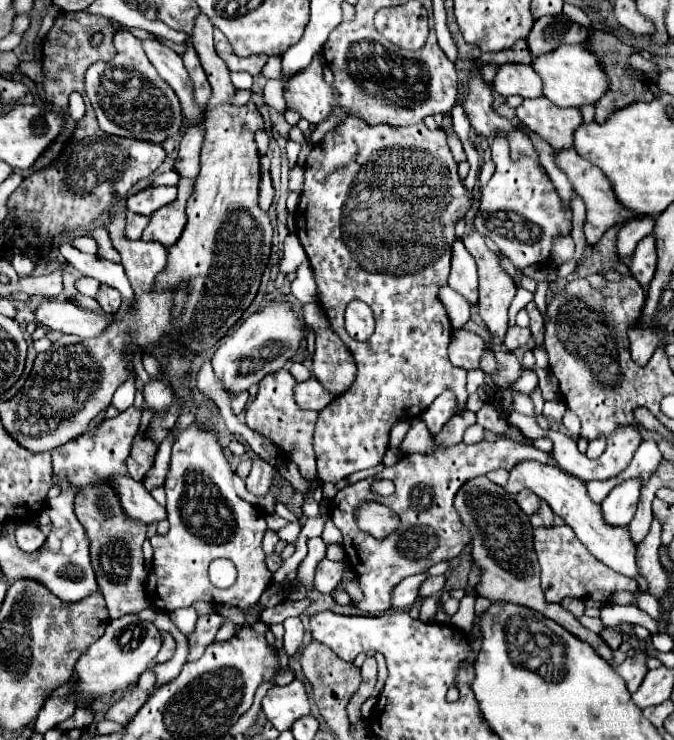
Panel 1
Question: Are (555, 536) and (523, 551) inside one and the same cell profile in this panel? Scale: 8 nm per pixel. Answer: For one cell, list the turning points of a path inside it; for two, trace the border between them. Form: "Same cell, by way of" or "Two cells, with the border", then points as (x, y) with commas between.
Two cells, with the border (534, 528), (534, 548), (535, 553), (537, 553), (538, 564), (540, 565), (541, 587), (543, 588), (546, 600), (549, 603), (560, 603)

